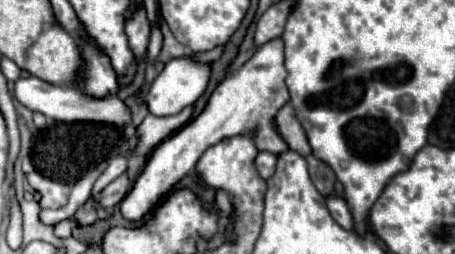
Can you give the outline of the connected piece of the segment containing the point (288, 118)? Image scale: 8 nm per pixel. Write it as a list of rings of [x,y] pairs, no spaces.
[[[292,104],[282,106],[282,110],[276,114],[276,124],[278,124],[278,134],[288,142],[290,150],[294,150],[302,156],[308,156],[312,152],[306,132],[304,132],[302,124],[298,122]]]

